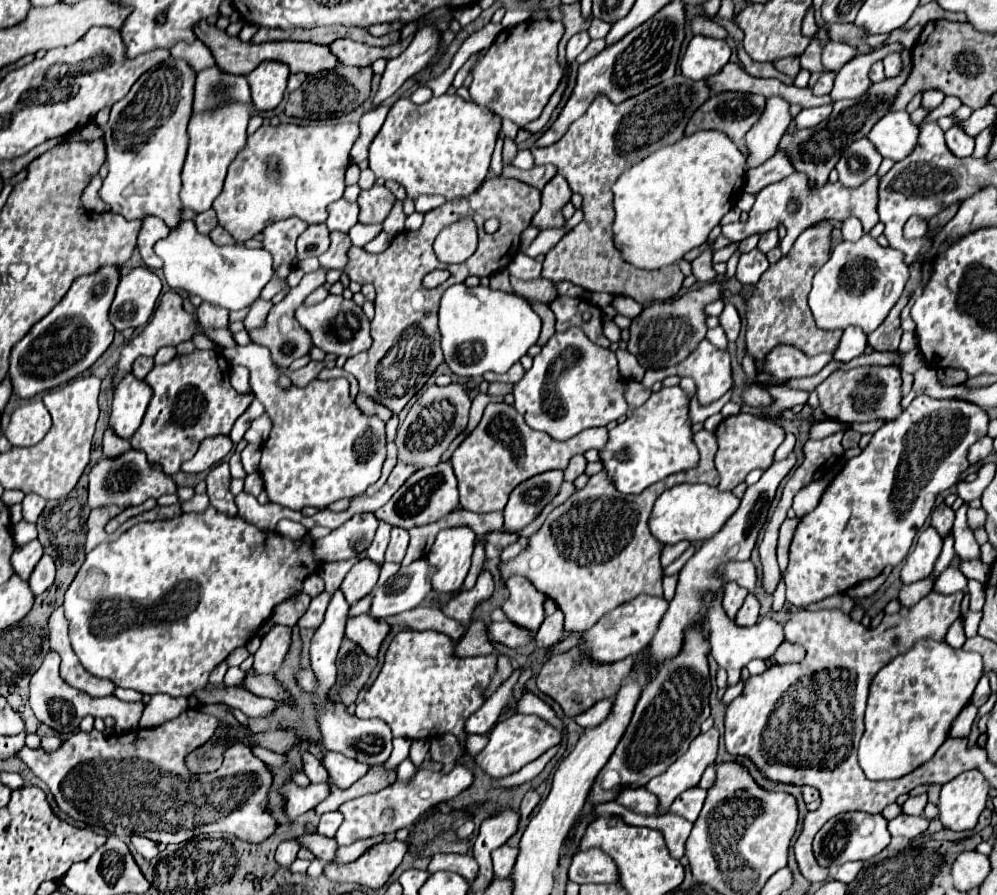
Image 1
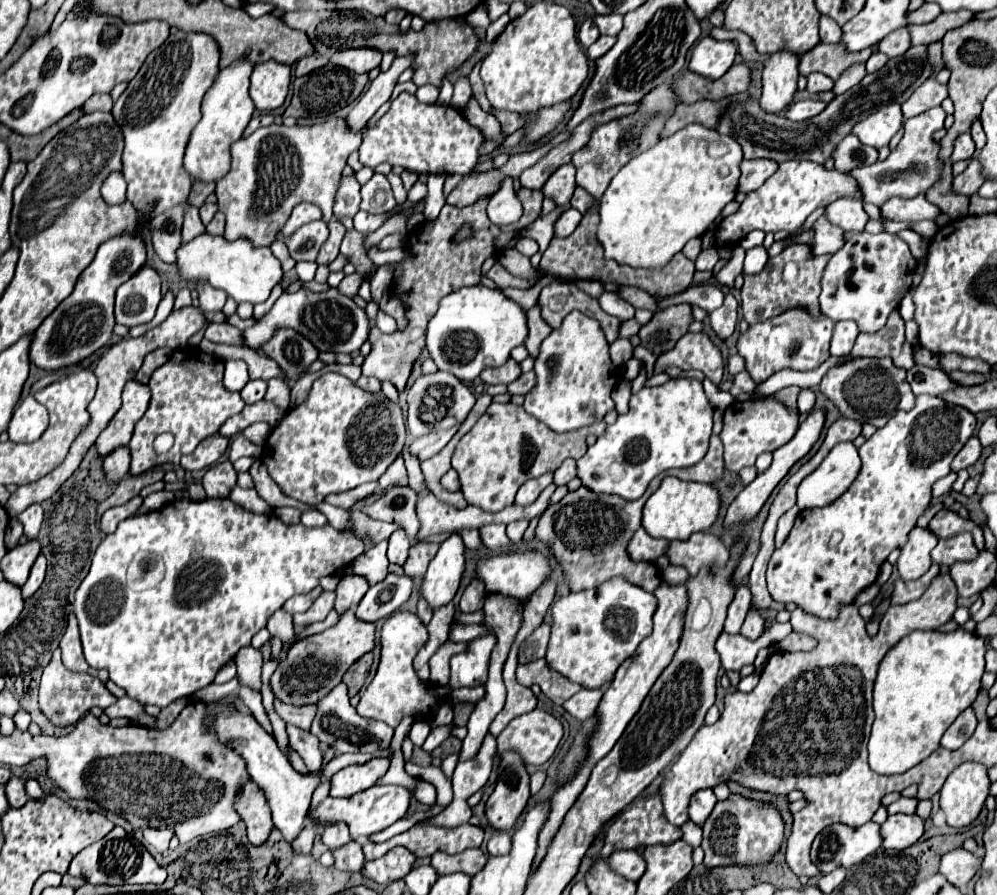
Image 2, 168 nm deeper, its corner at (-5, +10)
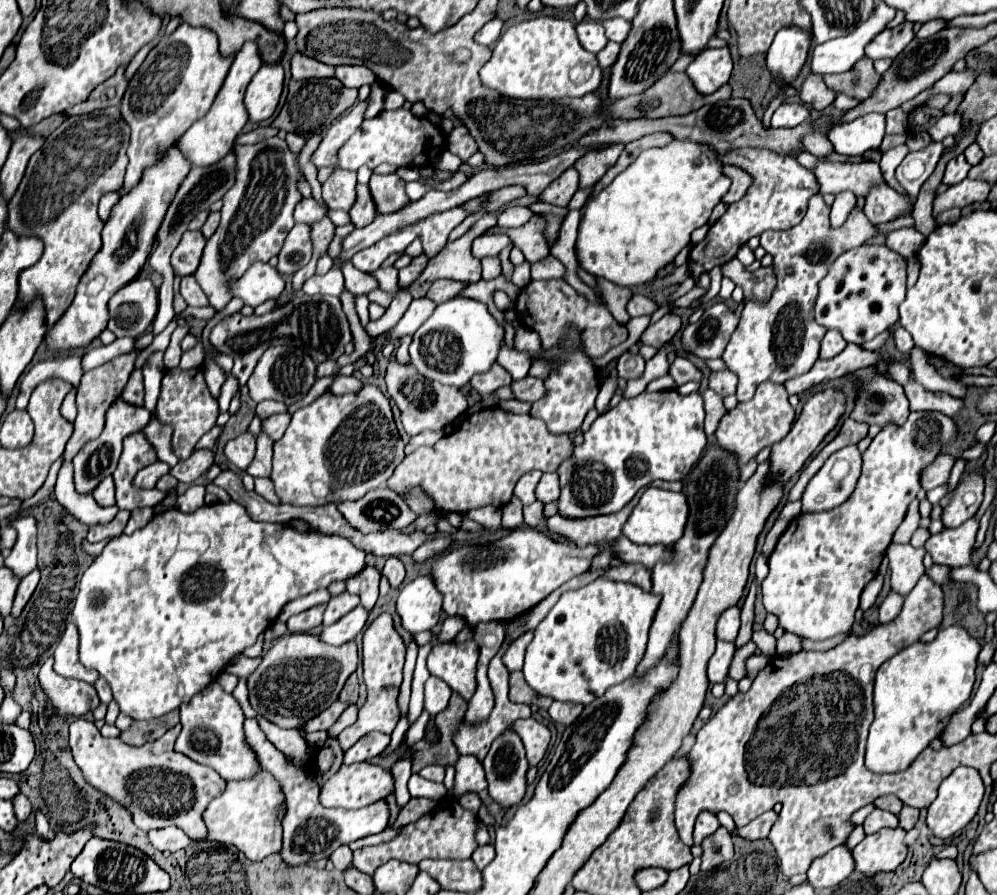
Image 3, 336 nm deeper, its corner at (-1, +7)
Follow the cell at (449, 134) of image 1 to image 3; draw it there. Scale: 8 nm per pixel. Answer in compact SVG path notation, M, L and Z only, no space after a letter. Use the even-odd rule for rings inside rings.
M399 108L393 112L381 112L371 120L363 120L357 132L339 148L337 164L339 168L353 172L361 166L375 170L383 162L395 166L423 166L435 160L439 148L445 148L445 136L441 134L441 130L427 118L417 118L411 114L411 110Z

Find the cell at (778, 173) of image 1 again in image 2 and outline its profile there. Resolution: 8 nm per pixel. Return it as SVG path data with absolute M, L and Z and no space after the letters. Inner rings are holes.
M759 159L759 161L743 161L741 163L741 179L739 179L739 191L751 193L759 189L775 171L779 169L777 161L771 159Z

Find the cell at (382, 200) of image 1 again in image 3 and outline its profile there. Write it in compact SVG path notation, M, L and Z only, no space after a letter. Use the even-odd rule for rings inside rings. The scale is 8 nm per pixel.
M357 184L357 200L355 200L353 208L349 210L351 224L355 228L363 228L363 226L371 224L375 220L375 216L377 216L377 212L375 212L371 194L367 192L367 186L365 184Z

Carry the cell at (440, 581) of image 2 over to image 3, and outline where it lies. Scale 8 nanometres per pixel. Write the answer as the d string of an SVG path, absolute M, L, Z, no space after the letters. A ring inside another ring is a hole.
M419 576L411 584L407 584L397 598L397 614L401 618L401 626L411 632L431 630L441 616L439 590L431 584L429 576Z

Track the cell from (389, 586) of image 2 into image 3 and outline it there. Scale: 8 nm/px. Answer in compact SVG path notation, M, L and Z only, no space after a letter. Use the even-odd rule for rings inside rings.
M357 606L353 612L349 612L347 616L343 616L341 620L337 620L331 626L323 626L319 640L331 646L341 646L345 642L351 642L365 626L369 612L363 612L361 606Z

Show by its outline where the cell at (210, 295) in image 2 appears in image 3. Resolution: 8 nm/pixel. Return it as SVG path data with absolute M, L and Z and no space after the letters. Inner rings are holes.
M185 276L181 280L181 296L189 306L207 306L207 296L199 288L195 276Z

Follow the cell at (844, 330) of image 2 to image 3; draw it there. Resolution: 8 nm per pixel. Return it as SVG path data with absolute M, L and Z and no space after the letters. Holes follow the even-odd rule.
M829 330L821 342L821 354L819 358L831 358L831 356L837 356L843 348L847 346L847 342L843 340L843 336L839 336L839 332L835 330Z

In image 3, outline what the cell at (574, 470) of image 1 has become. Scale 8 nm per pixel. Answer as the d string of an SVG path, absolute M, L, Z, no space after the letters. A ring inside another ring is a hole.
M555 472L541 476L535 488L535 496L537 496L537 502L543 502L543 504L549 504L559 498L559 478L555 476Z

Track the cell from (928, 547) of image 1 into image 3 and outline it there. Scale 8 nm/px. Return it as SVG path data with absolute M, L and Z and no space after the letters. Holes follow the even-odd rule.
M891 544L887 550L889 570L891 570L891 590L897 594L907 594L925 574L923 548L911 548L911 544Z

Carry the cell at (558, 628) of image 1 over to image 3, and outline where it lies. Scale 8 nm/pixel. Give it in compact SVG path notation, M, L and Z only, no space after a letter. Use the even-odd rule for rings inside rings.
M525 632L523 636L519 636L519 638L505 650L505 654L503 654L503 664L505 664L505 668L507 668L509 672L523 668L523 652L525 652L527 644L531 642L531 636L533 636L533 632Z

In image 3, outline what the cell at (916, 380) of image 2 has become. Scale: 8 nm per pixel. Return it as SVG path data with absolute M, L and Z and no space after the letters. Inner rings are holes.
M889 362L889 366L887 366L887 372L889 372L889 376L895 380L895 382L899 382L899 384L907 384L909 382L909 366L905 366L903 362Z

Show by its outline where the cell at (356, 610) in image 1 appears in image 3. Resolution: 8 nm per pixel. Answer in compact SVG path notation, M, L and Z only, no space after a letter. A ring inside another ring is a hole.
M237 654L231 658L231 662L223 668L223 672L235 674L235 676L249 676L257 666L259 666L261 658L247 658L243 654Z

